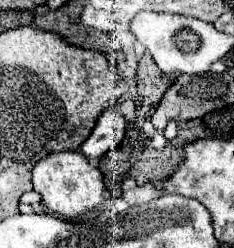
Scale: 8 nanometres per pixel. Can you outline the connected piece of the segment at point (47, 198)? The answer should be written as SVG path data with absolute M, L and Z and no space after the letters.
M53 152L51 156L39 160L39 164L33 168L33 190L41 194L43 204L51 212L67 220L75 220L77 216L83 216L105 202L103 174L97 166L91 166L81 152Z

